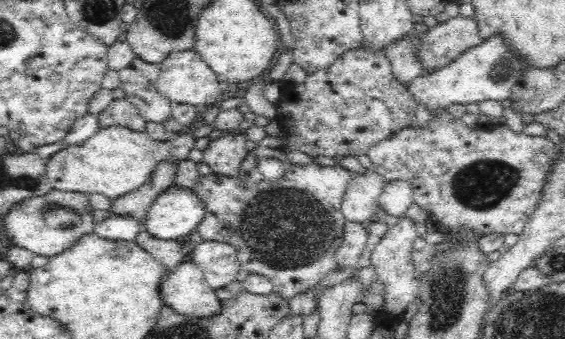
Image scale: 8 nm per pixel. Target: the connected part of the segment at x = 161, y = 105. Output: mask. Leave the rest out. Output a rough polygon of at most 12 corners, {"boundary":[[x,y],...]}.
{"boundary":[[135,57],[118,72],[147,122],[172,124],[175,104],[156,88],[159,64]]}

